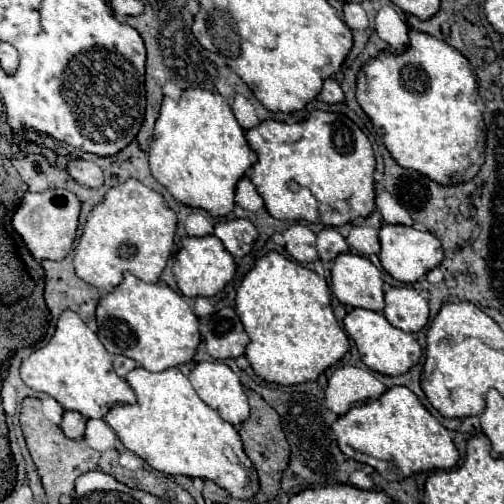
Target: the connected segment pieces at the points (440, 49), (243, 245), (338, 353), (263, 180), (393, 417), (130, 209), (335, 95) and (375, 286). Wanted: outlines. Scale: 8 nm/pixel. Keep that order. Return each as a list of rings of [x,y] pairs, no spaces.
[[[409,32],[409,38],[411,38],[411,46],[403,52],[403,54],[389,54],[389,52],[383,52],[379,54],[375,60],[367,62],[363,66],[363,70],[359,72],[359,78],[357,78],[357,102],[359,106],[363,108],[363,112],[369,116],[373,128],[375,128],[377,134],[381,136],[383,144],[387,146],[387,150],[391,152],[391,156],[395,158],[395,162],[403,168],[411,168],[411,170],[417,170],[425,176],[429,176],[433,182],[437,184],[443,184],[443,186],[449,186],[449,184],[461,184],[461,182],[469,182],[481,168],[481,162],[483,162],[483,152],[485,152],[485,122],[483,122],[483,111],[485,109],[484,101],[479,95],[477,90],[477,78],[475,78],[475,70],[471,66],[471,62],[455,48],[451,48],[449,44],[433,38],[433,36],[427,36],[427,34],[421,34],[421,32]]]
[[[227,220],[227,222],[217,222],[215,224],[215,236],[225,244],[225,248],[235,256],[243,258],[245,254],[251,252],[255,240],[257,240],[257,230],[249,220]]]
[[[269,252],[257,260],[255,268],[243,278],[235,302],[237,302],[235,310],[245,326],[245,332],[251,338],[247,346],[247,360],[253,366],[255,374],[267,382],[279,386],[293,386],[317,380],[317,376],[323,374],[329,366],[341,362],[351,348],[345,330],[335,320],[327,282],[313,270],[301,266],[291,258],[281,256],[279,252]]]
[[[315,110],[305,122],[283,124],[277,120],[265,120],[259,128],[245,132],[251,150],[257,154],[257,162],[251,168],[251,182],[261,194],[267,212],[277,220],[311,222],[325,226],[343,226],[359,216],[369,216],[375,210],[375,156],[367,136],[357,128],[353,120],[335,112]]]
[[[393,386],[377,400],[353,406],[333,424],[335,440],[341,452],[357,462],[373,466],[385,480],[401,480],[417,472],[451,470],[457,466],[459,452],[437,418],[405,386]]]
[[[131,178],[111,188],[103,202],[91,210],[75,250],[75,274],[105,292],[121,284],[125,270],[143,282],[155,284],[172,255],[175,228],[177,216],[165,206],[163,196]]]
[[[329,78],[323,82],[323,90],[319,92],[319,100],[325,104],[341,104],[343,102],[343,90],[337,84],[337,80]]]
[[[353,252],[339,254],[331,280],[332,294],[341,304],[373,312],[381,312],[385,307],[383,273],[371,260]]]

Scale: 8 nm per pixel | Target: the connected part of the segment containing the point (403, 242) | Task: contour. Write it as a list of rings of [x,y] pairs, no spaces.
[[[383,224],[379,228],[379,240],[381,240],[381,266],[399,282],[407,282],[413,284],[417,280],[421,280],[431,268],[439,266],[443,260],[443,248],[439,244],[439,240],[427,232],[427,230],[417,230],[413,226],[391,226],[391,224]]]

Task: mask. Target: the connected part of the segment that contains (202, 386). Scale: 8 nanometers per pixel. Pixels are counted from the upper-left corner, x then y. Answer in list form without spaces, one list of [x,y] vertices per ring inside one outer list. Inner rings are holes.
[[[199,362],[189,374],[189,382],[199,398],[229,424],[239,426],[249,418],[249,404],[239,376],[227,364]]]

